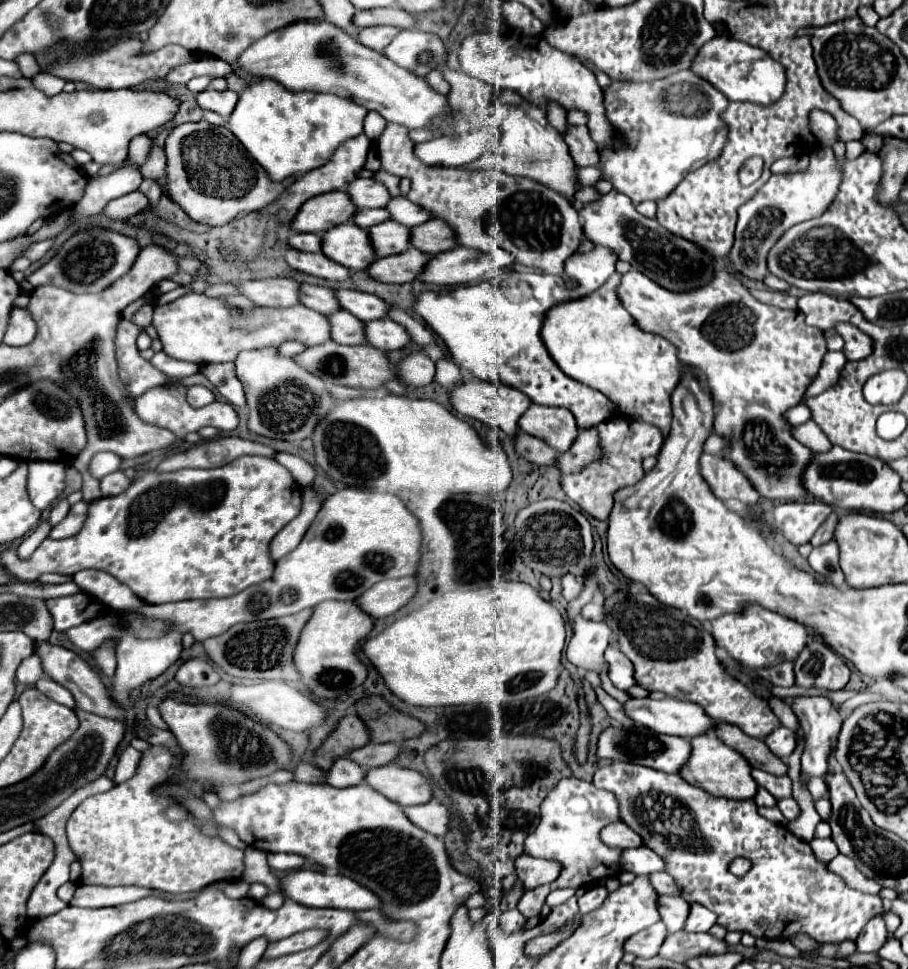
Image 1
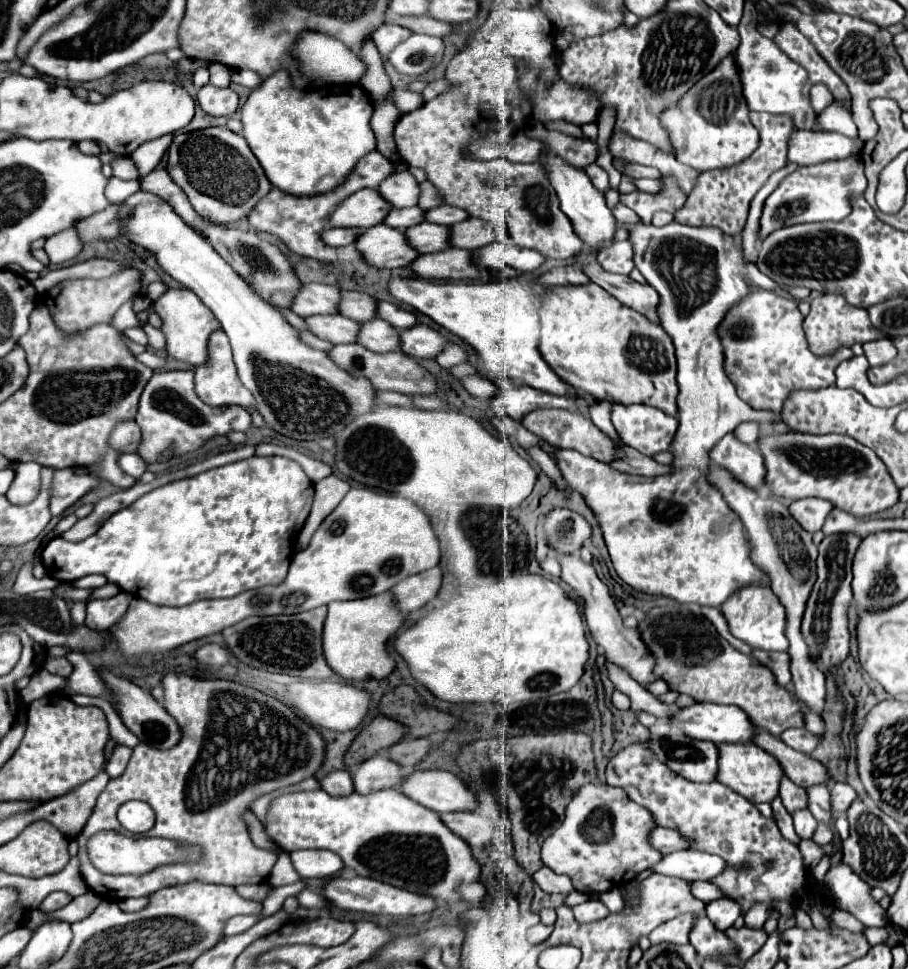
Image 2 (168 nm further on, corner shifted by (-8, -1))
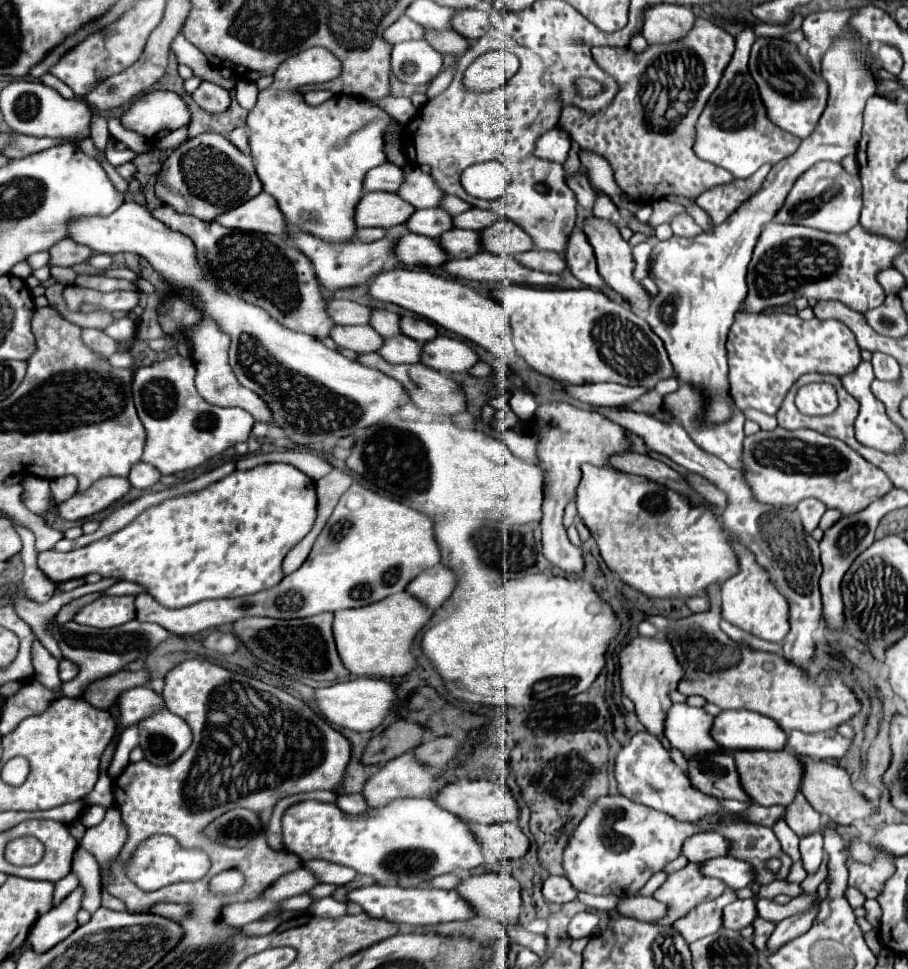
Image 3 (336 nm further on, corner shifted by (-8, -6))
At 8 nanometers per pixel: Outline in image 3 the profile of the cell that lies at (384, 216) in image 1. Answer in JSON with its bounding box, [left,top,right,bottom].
[408,207,454,237]

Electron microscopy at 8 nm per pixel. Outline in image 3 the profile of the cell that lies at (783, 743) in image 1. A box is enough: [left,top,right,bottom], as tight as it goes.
[788,731,852,759]

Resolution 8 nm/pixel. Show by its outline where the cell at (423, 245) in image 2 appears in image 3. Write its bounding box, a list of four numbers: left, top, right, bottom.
[440,229,482,259]

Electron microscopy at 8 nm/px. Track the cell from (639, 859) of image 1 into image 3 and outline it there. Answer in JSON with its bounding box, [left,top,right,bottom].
[702,857,754,889]

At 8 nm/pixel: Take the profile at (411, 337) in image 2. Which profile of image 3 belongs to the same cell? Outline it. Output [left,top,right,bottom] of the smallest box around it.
[422,337,478,373]

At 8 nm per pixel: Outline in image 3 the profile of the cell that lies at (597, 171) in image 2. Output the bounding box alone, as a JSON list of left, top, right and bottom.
[594,191,622,225]

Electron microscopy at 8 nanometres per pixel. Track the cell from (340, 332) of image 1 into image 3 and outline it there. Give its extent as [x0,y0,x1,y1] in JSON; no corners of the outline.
[378,335,422,363]

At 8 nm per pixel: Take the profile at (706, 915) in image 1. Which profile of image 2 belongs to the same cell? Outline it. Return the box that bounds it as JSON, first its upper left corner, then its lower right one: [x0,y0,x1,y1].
[706,898,740,930]

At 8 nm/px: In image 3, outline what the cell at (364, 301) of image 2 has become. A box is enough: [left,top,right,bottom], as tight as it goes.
[370,309,402,339]

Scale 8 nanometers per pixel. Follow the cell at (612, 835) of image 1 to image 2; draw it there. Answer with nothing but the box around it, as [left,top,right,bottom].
[648,828,688,854]

